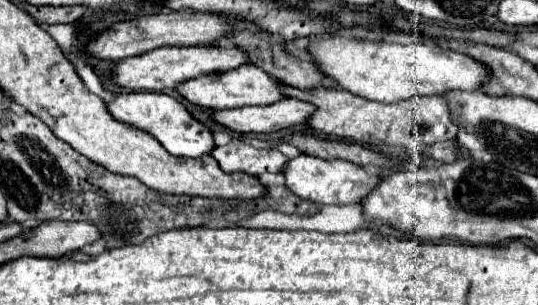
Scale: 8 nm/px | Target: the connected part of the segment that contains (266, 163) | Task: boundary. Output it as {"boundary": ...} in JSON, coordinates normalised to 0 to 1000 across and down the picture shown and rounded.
{"boundary":[[[431,459],[420,479],[401,479],[390,511],[401,518],[413,557],[457,564],[465,577],[483,577],[491,564],[520,564],[535,518],[513,485],[472,485],[446,459]]]}

